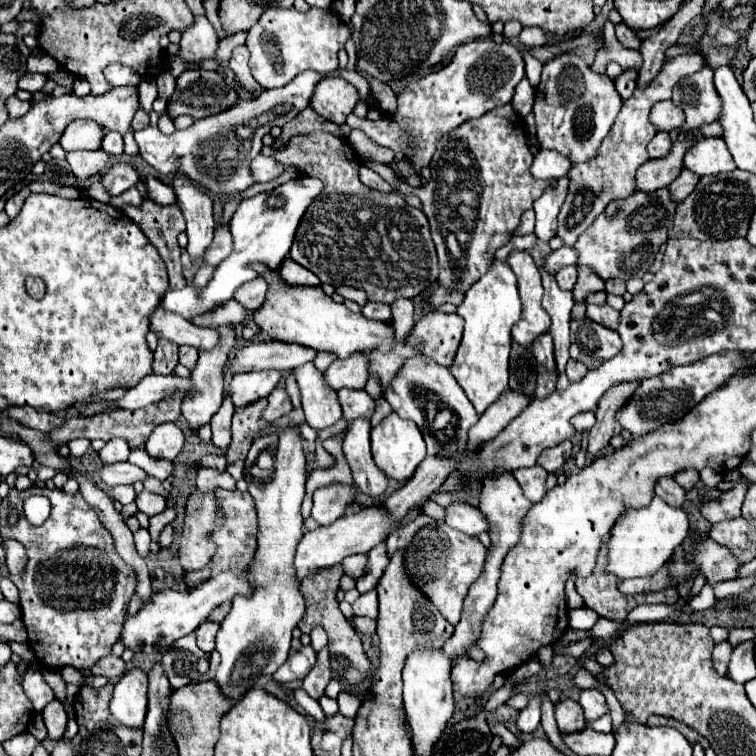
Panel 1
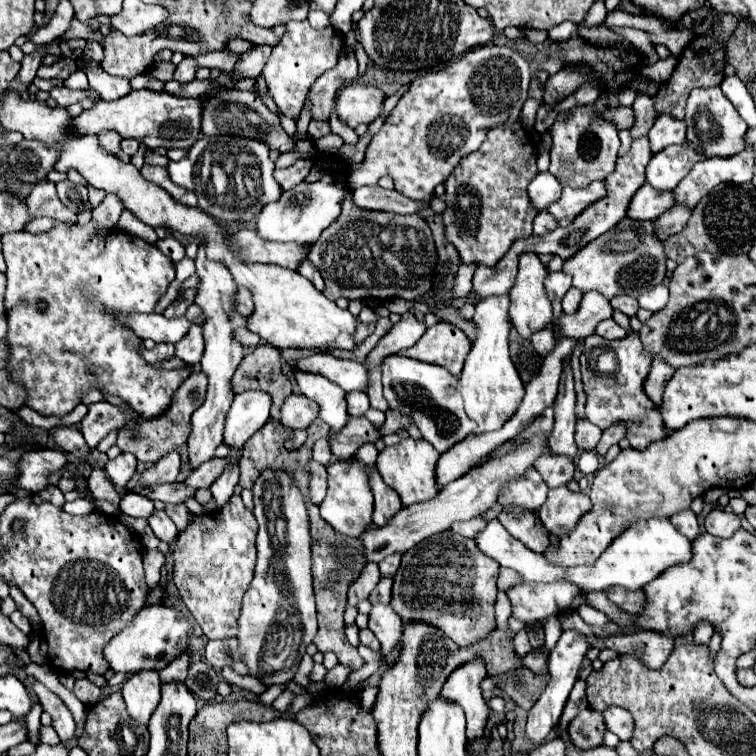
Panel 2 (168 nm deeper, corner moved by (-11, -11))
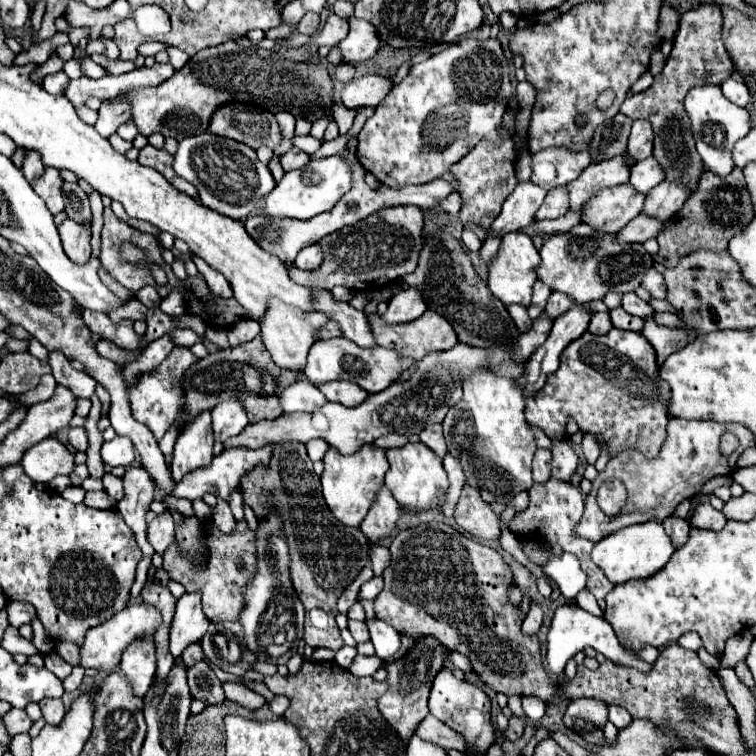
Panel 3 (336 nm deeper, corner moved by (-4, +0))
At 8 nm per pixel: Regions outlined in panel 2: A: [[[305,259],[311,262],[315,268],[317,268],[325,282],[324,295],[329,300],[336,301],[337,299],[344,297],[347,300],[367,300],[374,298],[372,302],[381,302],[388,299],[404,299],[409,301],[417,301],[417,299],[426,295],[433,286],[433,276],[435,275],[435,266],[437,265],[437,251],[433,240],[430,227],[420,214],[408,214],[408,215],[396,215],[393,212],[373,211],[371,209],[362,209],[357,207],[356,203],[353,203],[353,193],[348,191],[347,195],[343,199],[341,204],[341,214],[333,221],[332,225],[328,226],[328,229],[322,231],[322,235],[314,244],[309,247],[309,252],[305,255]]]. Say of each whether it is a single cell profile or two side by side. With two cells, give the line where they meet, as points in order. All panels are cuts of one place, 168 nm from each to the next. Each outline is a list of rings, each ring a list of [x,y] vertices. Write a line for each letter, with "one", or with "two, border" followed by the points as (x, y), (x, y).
A: one

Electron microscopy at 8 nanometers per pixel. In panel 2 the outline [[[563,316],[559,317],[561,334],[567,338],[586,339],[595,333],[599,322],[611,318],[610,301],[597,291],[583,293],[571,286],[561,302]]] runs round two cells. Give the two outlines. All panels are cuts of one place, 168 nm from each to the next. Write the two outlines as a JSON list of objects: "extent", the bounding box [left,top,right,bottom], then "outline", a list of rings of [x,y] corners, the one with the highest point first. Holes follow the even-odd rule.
[{"extent":[561,286,583,315],"outline":[[[571,286],[561,302],[563,315],[570,315],[576,312],[582,298],[583,292],[578,290],[575,286]]]},{"extent":[559,291,612,340],"outline":[[[597,291],[585,292],[576,312],[559,317],[561,334],[574,340],[586,339],[595,333],[599,322],[611,318],[612,315],[612,306],[605,296]]]}]

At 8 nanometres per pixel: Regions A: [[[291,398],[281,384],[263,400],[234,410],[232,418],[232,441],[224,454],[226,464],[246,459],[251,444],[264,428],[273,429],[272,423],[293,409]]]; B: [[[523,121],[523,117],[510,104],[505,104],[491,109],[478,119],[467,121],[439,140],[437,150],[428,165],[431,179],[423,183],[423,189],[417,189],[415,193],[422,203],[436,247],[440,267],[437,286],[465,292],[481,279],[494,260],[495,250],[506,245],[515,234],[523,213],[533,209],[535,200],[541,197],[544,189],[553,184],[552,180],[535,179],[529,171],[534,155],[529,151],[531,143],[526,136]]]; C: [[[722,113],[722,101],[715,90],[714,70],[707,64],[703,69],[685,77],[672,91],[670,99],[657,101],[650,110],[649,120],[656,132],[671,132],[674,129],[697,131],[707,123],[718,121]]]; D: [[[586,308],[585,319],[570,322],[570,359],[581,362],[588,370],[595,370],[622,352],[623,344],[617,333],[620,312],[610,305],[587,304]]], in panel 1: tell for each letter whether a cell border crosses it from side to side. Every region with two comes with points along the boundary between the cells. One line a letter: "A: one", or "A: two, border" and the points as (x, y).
A: two, border (266, 397), (267, 404), (262, 410), (261, 416), (270, 424)
B: one
C: two, border (670, 99), (681, 109), (684, 115), (683, 128)
D: two, border (586, 318), (601, 324), (616, 330)

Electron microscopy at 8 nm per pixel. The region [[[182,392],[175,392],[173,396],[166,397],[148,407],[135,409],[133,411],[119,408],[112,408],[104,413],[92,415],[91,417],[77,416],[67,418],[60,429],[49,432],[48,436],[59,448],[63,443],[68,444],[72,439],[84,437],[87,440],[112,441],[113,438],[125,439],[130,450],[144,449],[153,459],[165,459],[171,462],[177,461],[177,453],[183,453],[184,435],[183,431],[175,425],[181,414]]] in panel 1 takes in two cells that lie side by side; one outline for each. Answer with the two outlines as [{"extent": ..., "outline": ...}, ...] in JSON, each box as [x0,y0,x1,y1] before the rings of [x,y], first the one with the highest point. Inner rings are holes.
[{"extent":[48,392,184,450],"outline":[[[175,392],[171,397],[166,397],[162,399],[162,401],[152,403],[152,405],[148,407],[135,409],[133,411],[112,408],[104,413],[92,415],[91,417],[77,416],[75,418],[67,418],[60,429],[49,432],[48,436],[57,448],[63,443],[68,444],[72,439],[75,440],[84,437],[87,440],[102,440],[104,442],[112,441],[113,438],[125,439],[130,450],[144,449],[145,442],[147,442],[147,439],[149,439],[151,433],[153,433],[153,430],[156,429],[157,426],[165,422],[175,422],[182,416],[182,399],[184,399],[182,392]]]},{"extent":[144,422,183,462],"outline":[[[165,422],[153,430],[144,451],[153,459],[165,459],[171,462],[177,461],[177,453],[183,453],[183,431],[175,425],[175,422]]]}]

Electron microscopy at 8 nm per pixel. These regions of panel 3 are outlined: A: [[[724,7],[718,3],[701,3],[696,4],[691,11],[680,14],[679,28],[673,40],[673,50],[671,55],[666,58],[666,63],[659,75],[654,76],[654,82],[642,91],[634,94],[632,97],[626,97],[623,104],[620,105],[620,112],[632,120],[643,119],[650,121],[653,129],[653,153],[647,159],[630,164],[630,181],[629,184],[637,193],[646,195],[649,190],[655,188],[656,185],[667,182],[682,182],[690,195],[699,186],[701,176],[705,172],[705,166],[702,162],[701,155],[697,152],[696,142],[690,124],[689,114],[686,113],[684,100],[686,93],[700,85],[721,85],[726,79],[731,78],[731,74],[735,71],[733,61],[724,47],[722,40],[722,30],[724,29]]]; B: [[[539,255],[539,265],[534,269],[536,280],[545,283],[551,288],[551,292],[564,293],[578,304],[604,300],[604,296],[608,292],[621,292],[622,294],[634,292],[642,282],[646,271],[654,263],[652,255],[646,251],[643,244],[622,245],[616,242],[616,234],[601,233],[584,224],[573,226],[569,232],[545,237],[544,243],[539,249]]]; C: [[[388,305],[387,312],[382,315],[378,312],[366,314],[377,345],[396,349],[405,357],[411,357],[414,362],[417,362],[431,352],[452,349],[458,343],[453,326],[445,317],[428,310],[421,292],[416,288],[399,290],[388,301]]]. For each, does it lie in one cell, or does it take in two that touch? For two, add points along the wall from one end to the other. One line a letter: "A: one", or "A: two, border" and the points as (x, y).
A: two, border (652, 156), (663, 170), (664, 180)
B: one
C: two, border (427, 310), (417, 318), (403, 323), (387, 323), (381, 317), (382, 315)

